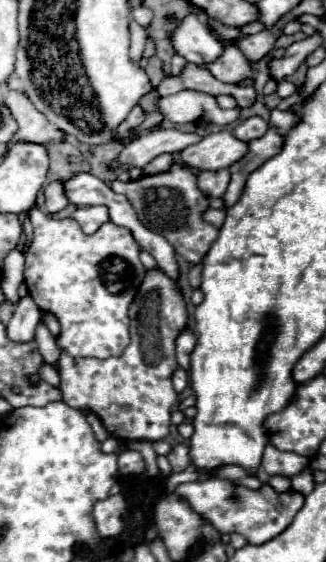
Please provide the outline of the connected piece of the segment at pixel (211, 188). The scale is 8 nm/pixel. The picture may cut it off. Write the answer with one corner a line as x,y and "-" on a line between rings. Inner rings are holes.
216,170
216,172
200,172
198,174
198,188
210,196
210,198
222,198
230,182
228,170

